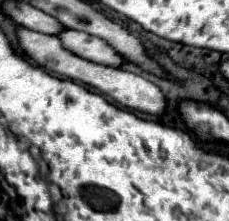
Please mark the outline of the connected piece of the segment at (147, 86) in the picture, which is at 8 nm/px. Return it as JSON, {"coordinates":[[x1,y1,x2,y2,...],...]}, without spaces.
{"coordinates":[[16,27,16,37,18,37,20,49,36,65,40,65,42,69,52,71,52,73,56,73,60,77,68,77,68,79,72,79,76,83,86,85,86,87,92,87,98,93,106,95,108,99,112,99,114,103,118,103,118,105,122,105,126,109,142,111,142,113,150,113,150,115,158,115,166,107,166,101,164,101,164,95,160,93,160,89,154,83,150,83,148,79,140,77,140,75,122,71,118,67,108,67,108,65,98,65,98,63,86,61,86,59,82,59,82,57,66,51,60,45,60,41,56,37,52,37,52,35,44,35,44,33,38,33,38,31,30,31,30,29,24,29,24,27]]}

